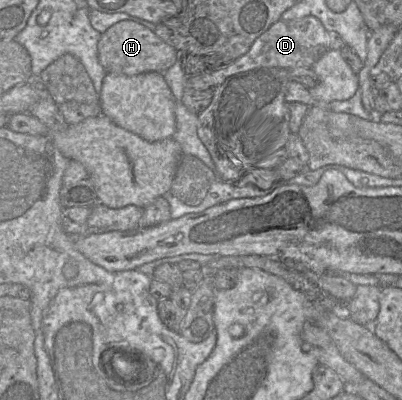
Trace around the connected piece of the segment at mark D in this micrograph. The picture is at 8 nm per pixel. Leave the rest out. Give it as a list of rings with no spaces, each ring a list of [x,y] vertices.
[[[306,16],[290,21],[279,20],[255,39],[249,51],[244,56],[233,60],[233,63],[229,68],[222,71],[213,71],[207,75],[185,77],[184,90],[185,88],[203,88],[209,90],[228,82],[232,78],[244,72],[254,69],[292,69],[296,67],[311,68],[314,63],[328,50],[331,50],[329,48],[329,32],[316,17]]]

